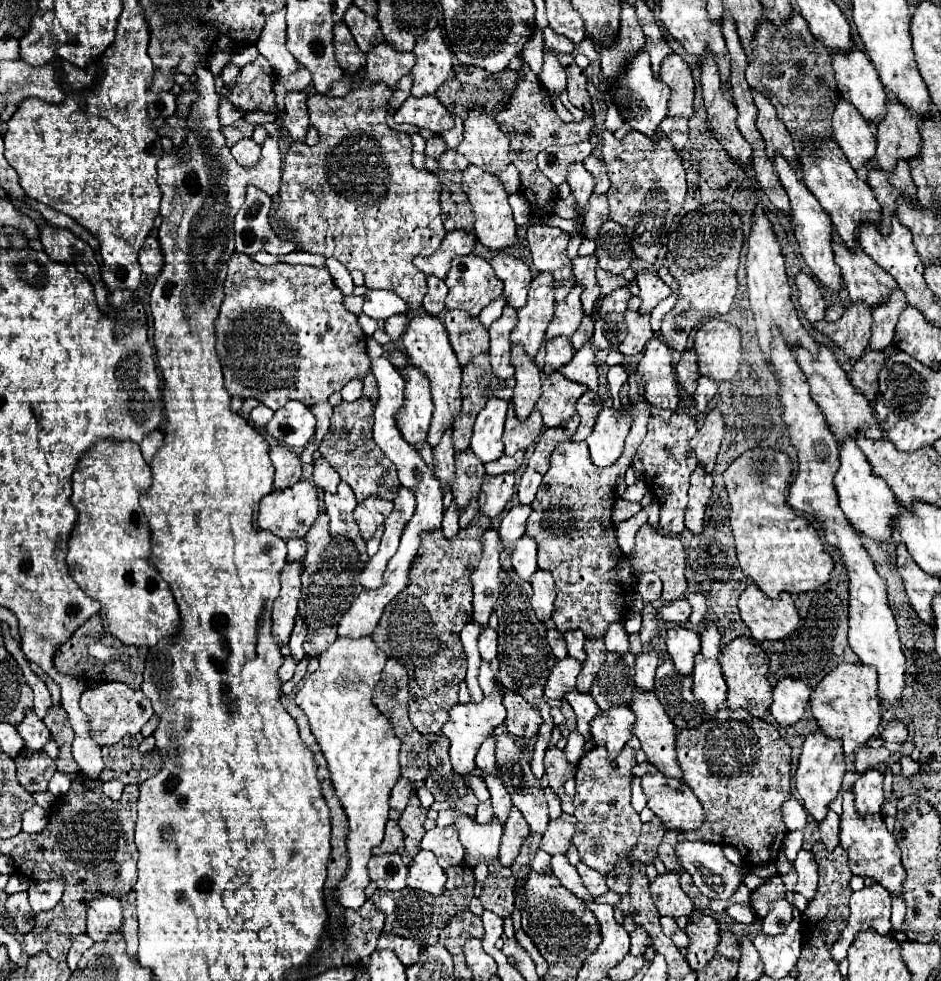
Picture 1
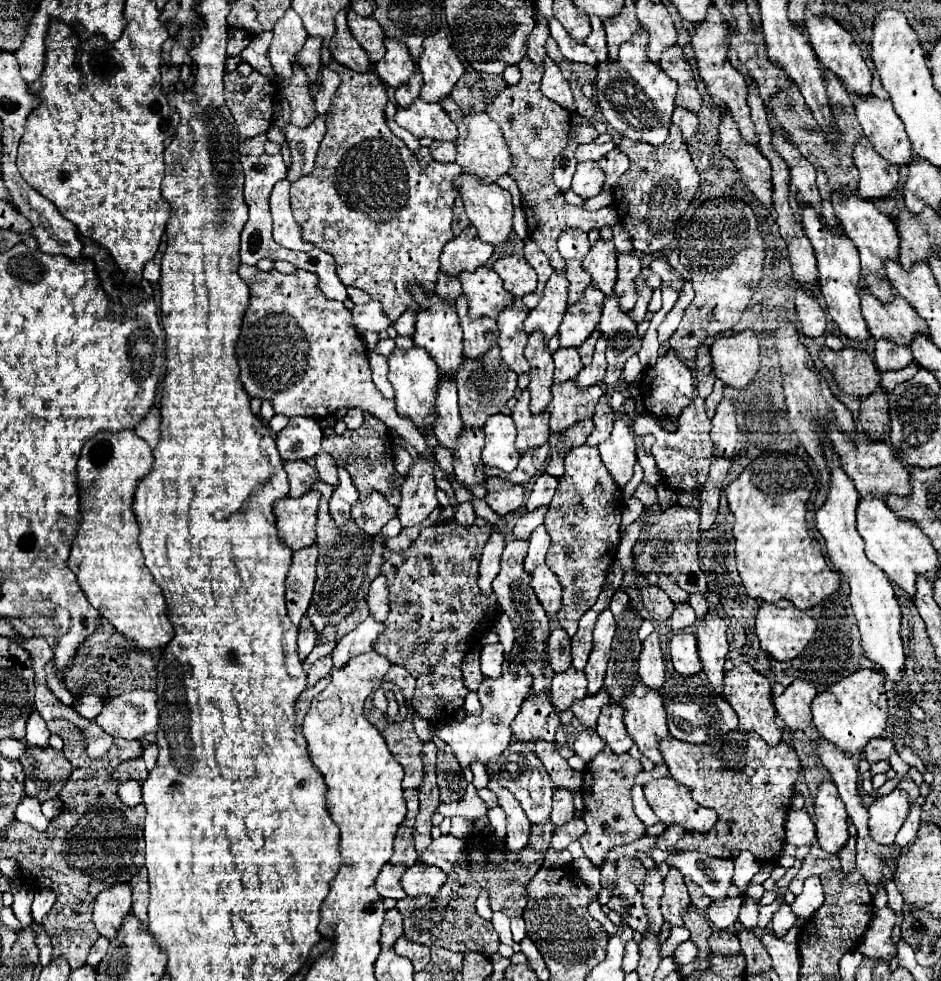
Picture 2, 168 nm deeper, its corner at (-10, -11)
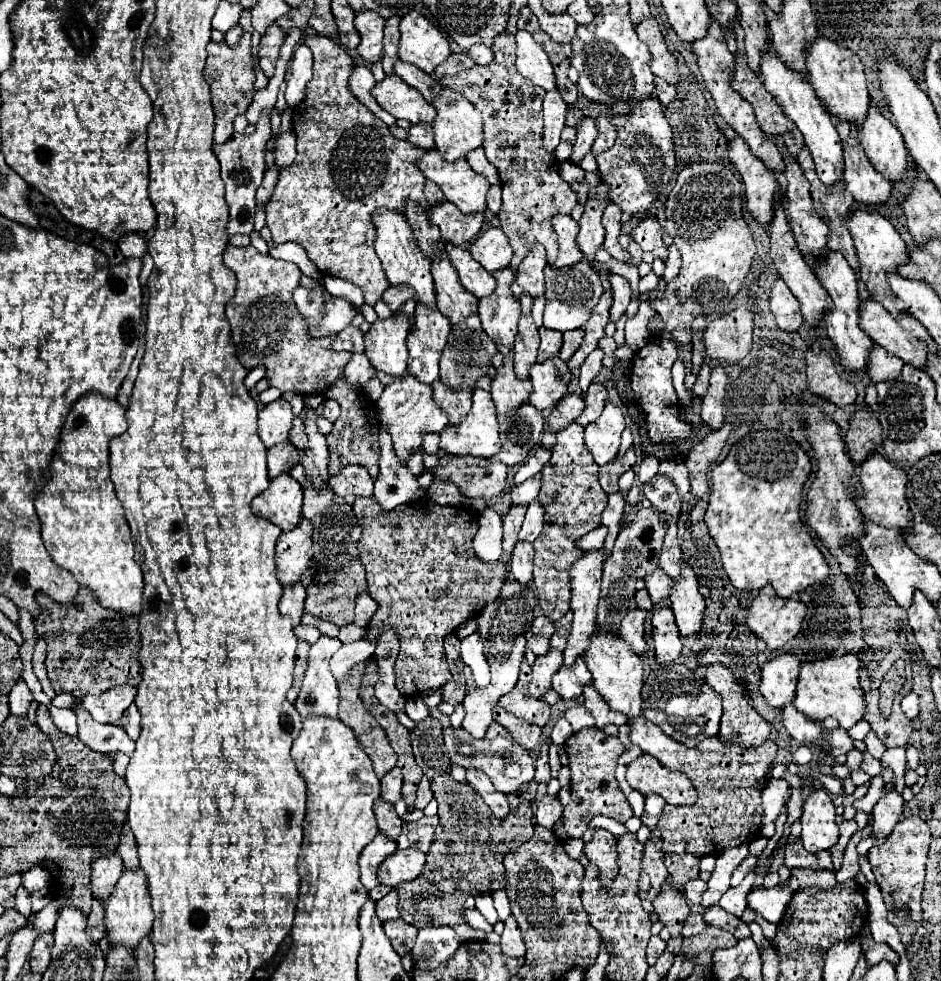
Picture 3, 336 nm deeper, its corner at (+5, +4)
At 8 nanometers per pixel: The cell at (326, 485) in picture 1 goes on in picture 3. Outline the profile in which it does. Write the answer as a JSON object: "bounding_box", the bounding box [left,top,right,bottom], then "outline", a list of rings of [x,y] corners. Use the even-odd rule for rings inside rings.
{"bounding_box":[289,417,307,453],"outline":[[[295,417],[293,421],[293,429],[291,429],[291,435],[289,435],[289,441],[303,453],[307,449],[307,437],[305,437],[305,425],[301,421],[301,417]]]}

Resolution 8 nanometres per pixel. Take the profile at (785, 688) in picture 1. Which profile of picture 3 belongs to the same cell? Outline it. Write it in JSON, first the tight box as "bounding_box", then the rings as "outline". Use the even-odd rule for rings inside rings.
{"bounding_box":[759,653,801,709],"outline":[[[785,653],[763,665],[759,691],[771,707],[783,709],[795,699],[795,685],[801,661],[793,653]]]}

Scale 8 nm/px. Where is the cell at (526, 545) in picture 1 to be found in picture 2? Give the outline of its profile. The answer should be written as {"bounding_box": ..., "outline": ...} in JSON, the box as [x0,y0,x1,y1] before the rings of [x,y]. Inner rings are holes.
{"bounding_box":[524,526,550,572],"outline":[[[538,526],[530,536],[530,548],[528,548],[528,556],[524,560],[524,568],[528,572],[532,572],[536,566],[544,564],[544,556],[548,552],[548,548],[550,548],[550,536],[544,526]]]}

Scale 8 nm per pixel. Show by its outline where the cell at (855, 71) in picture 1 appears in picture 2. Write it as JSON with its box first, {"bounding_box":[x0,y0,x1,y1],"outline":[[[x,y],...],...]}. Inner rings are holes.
{"bounding_box":[856,96,912,166],"outline":[[[856,96],[856,116],[864,128],[864,136],[870,140],[874,150],[894,166],[908,166],[912,162],[912,144],[904,132],[904,124],[900,116],[894,112],[890,100],[878,100],[876,96],[860,98]]]}

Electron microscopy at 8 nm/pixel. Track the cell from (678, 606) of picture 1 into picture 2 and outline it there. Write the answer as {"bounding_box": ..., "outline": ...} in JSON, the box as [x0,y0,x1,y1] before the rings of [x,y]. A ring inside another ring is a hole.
{"bounding_box":[670,602,696,630],"outline":[[[688,602],[684,604],[674,604],[674,614],[670,618],[670,624],[672,624],[672,630],[684,630],[684,628],[690,628],[696,620],[696,614],[692,610],[692,606]]]}

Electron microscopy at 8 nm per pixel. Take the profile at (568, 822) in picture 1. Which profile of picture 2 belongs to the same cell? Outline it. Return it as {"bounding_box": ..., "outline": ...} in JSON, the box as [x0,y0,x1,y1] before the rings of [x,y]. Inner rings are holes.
{"bounding_box":[552,818,586,850],"outline":[[[572,818],[570,822],[566,822],[564,826],[560,828],[554,828],[554,834],[552,834],[552,848],[554,850],[564,850],[570,842],[578,840],[586,830],[586,824],[582,818]]]}

